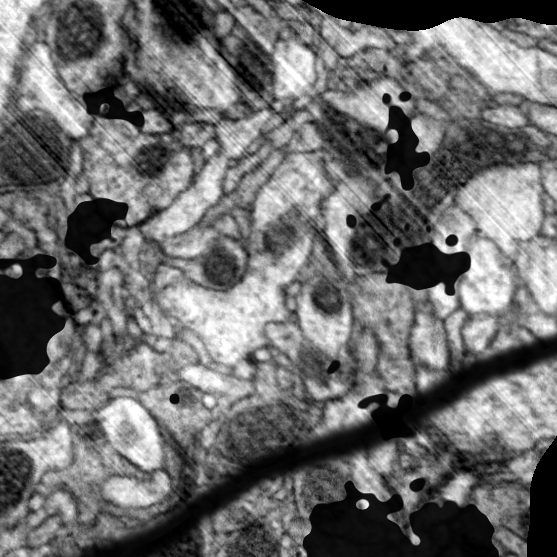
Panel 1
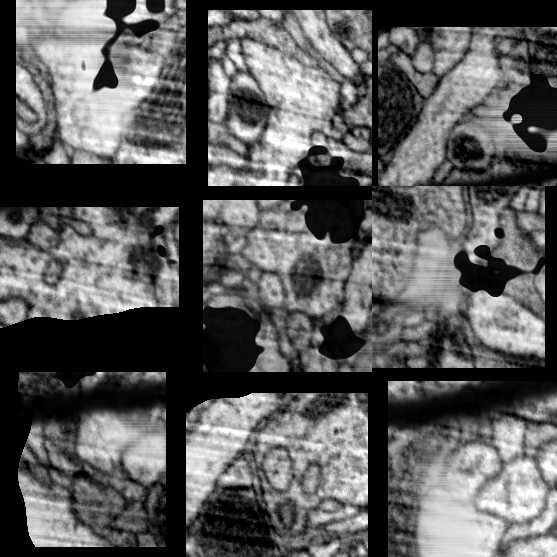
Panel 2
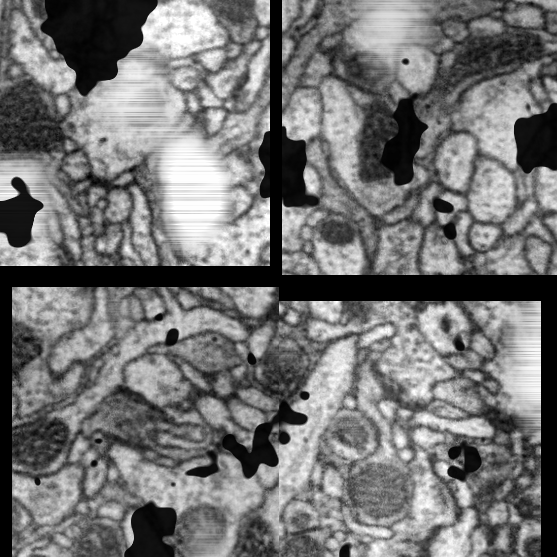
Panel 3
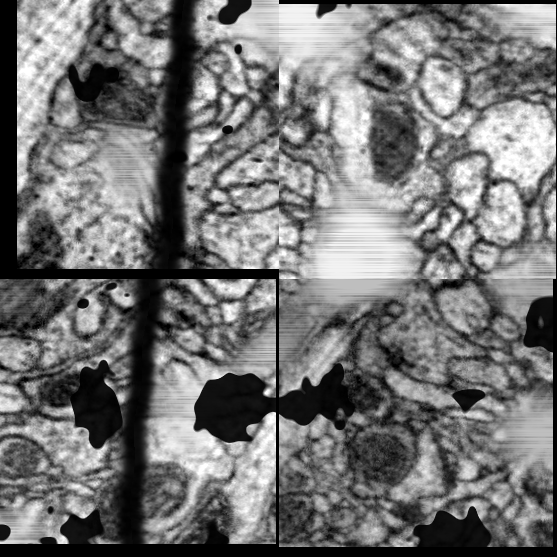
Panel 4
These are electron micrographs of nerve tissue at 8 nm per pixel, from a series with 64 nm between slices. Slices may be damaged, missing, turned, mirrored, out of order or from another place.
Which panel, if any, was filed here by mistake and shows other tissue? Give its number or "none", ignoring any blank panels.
none

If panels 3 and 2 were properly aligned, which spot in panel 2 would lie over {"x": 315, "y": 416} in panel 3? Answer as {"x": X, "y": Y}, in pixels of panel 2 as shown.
{"x": 437, "y": 132}

